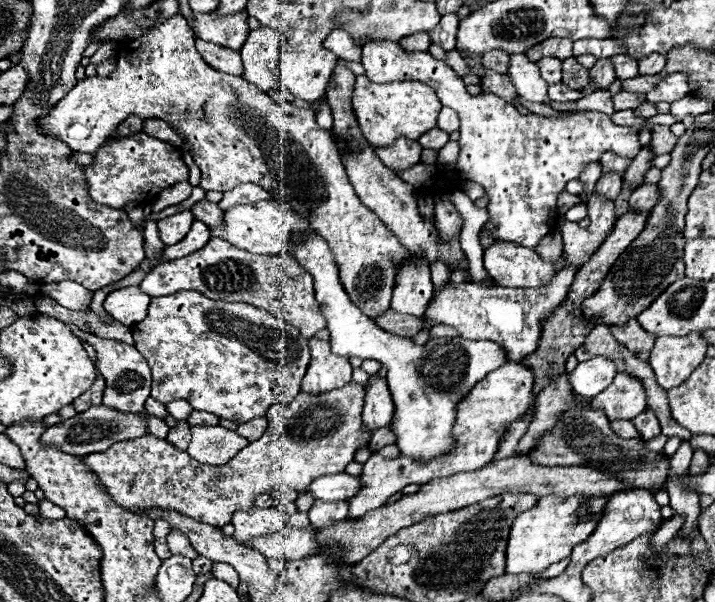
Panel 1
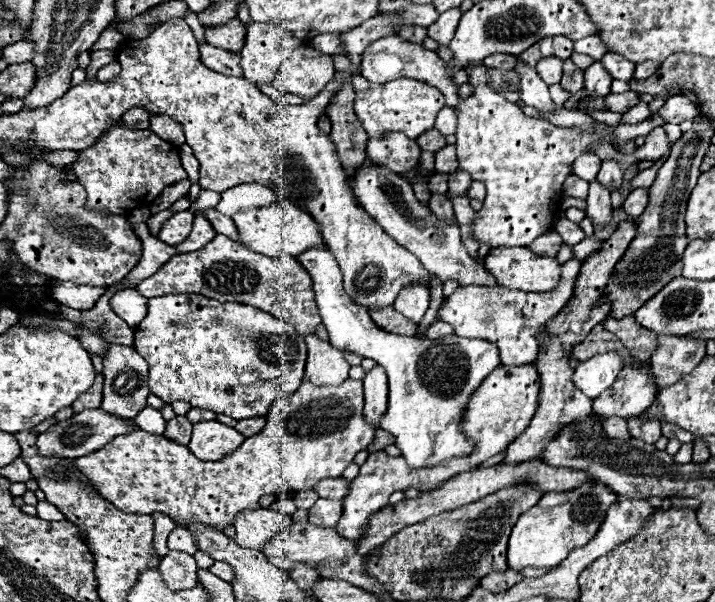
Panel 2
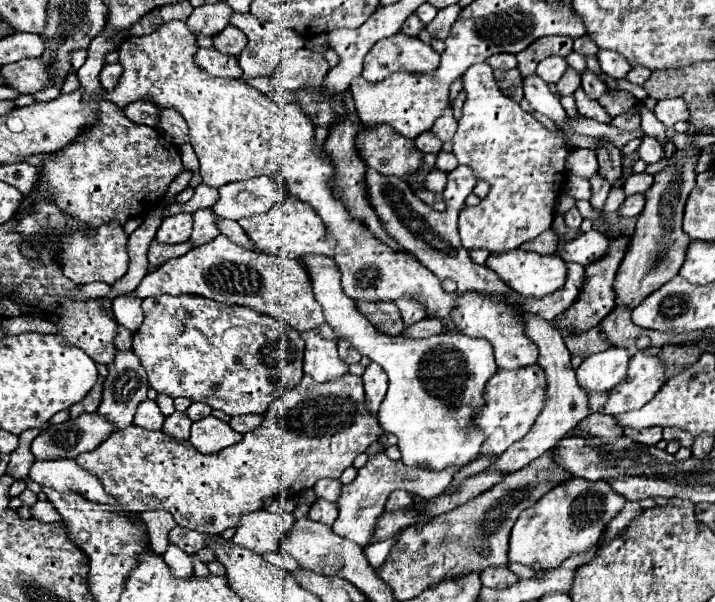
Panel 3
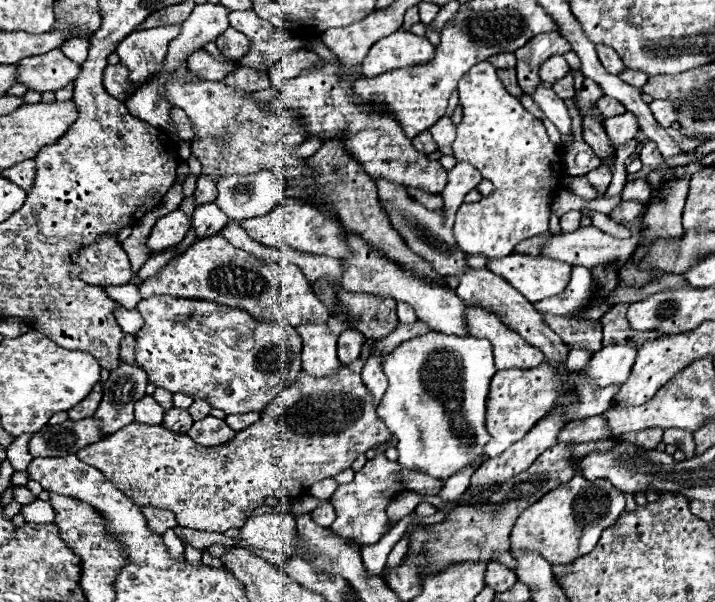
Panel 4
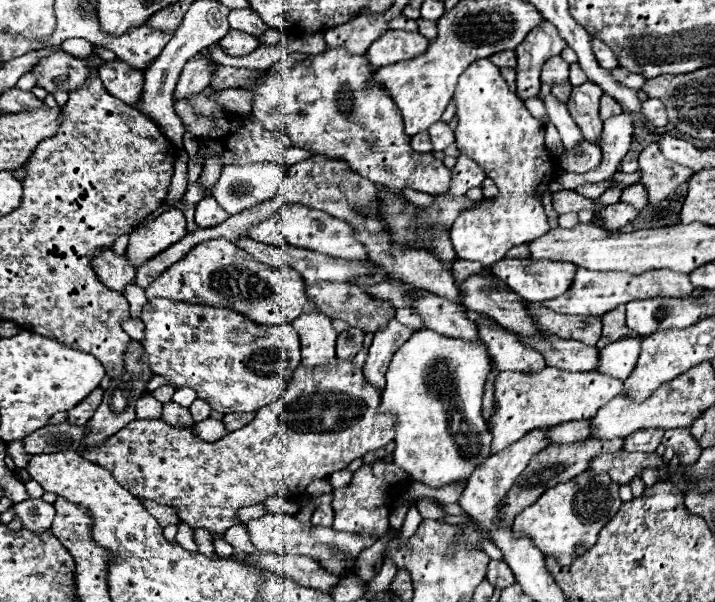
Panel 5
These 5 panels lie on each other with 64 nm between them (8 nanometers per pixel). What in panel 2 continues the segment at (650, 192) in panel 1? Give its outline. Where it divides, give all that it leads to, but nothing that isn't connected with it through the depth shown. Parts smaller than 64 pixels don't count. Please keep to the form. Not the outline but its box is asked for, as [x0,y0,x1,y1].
[622,188,648,218]

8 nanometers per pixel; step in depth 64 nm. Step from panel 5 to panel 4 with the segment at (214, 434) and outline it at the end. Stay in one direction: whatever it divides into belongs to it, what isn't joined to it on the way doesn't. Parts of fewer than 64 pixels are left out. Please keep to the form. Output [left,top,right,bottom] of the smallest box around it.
[188,416,236,446]

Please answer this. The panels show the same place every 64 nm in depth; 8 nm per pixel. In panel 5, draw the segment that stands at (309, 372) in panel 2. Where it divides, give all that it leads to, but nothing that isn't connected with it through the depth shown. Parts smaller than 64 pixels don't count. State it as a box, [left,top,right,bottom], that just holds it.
[292,314,338,368]

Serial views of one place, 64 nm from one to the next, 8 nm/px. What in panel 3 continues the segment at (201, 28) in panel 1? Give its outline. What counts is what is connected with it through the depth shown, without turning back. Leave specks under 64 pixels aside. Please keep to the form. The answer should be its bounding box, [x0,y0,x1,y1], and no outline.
[212,26,246,56]

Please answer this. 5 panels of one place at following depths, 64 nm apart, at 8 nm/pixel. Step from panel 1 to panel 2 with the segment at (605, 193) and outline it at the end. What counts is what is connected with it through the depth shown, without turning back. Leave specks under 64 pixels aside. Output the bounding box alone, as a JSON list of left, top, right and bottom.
[596,160,622,192]

